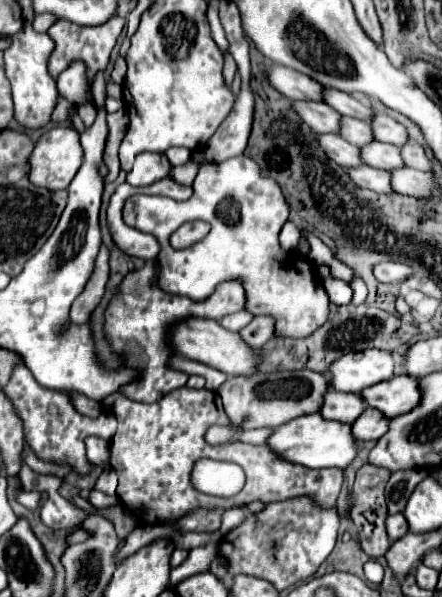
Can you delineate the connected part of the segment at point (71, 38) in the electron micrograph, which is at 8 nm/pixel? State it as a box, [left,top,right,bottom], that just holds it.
[48,17,124,85]

